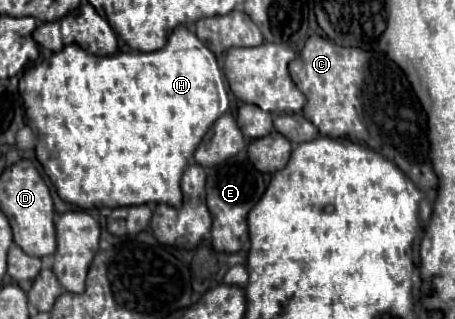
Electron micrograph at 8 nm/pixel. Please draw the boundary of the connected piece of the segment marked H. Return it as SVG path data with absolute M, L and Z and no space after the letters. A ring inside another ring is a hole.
M178 25L172 35L168 37L168 43L152 53L114 53L108 57L90 55L84 49L80 49L76 43L66 45L60 53L54 53L48 61L36 64L24 71L19 80L19 92L23 99L25 115L32 125L28 125L33 131L36 143L36 159L42 163L46 175L54 183L60 199L78 205L80 209L89 211L102 207L124 207L124 205L144 205L144 203L166 203L170 207L182 205L182 189L180 179L190 163L198 143L210 129L210 125L229 109L229 97L227 83L221 72L215 55L200 43L200 39L188 31L184 25Z

